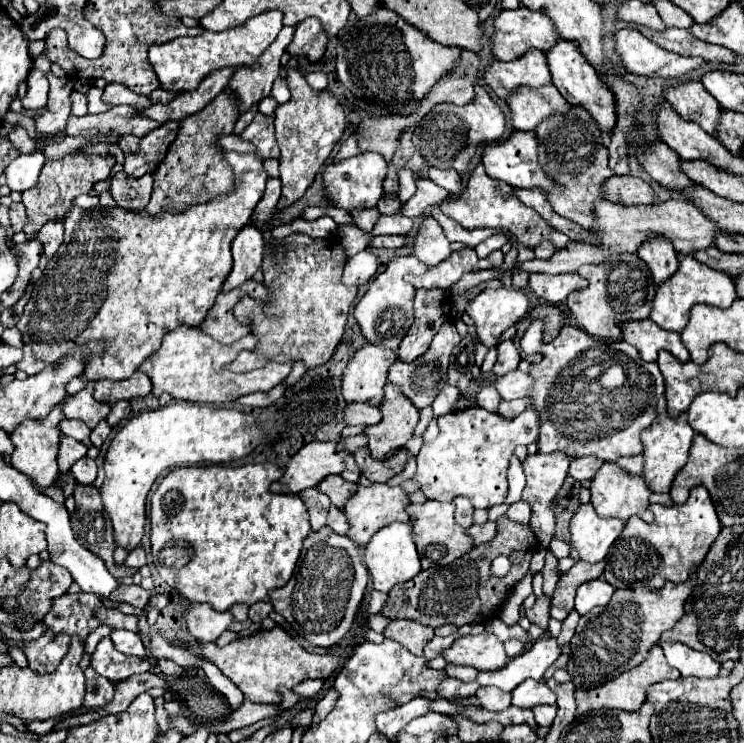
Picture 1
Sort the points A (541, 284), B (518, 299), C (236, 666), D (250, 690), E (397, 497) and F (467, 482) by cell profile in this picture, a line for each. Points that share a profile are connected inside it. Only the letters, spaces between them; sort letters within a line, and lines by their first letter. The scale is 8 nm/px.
A
B
C D
E
F

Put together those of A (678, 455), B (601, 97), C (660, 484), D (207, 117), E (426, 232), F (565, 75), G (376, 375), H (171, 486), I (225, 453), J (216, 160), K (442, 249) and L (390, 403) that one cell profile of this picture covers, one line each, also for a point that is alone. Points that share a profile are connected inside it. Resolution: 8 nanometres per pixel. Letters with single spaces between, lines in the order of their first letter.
A C
B F
D J
E K
G
H
I
L

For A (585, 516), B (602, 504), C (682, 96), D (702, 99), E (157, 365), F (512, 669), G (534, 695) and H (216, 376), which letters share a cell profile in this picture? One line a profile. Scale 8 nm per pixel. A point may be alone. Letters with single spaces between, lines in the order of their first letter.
A
B
C D
E H
F
G

